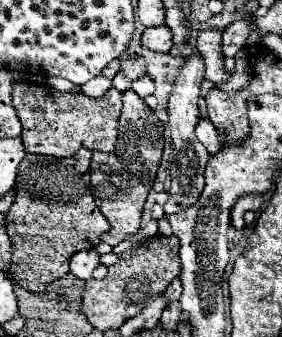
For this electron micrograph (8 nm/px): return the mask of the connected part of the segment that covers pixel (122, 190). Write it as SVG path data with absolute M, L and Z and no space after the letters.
M127 90L123 94L123 110L119 124L125 124L125 128L121 128L121 140L115 154L93 152L91 158L93 198L101 214L111 224L109 232L105 232L101 240L109 246L117 246L139 230L143 204L151 190L151 182L157 176L163 152L163 124L155 116L155 112L143 102L143 98L139 98L133 90Z

